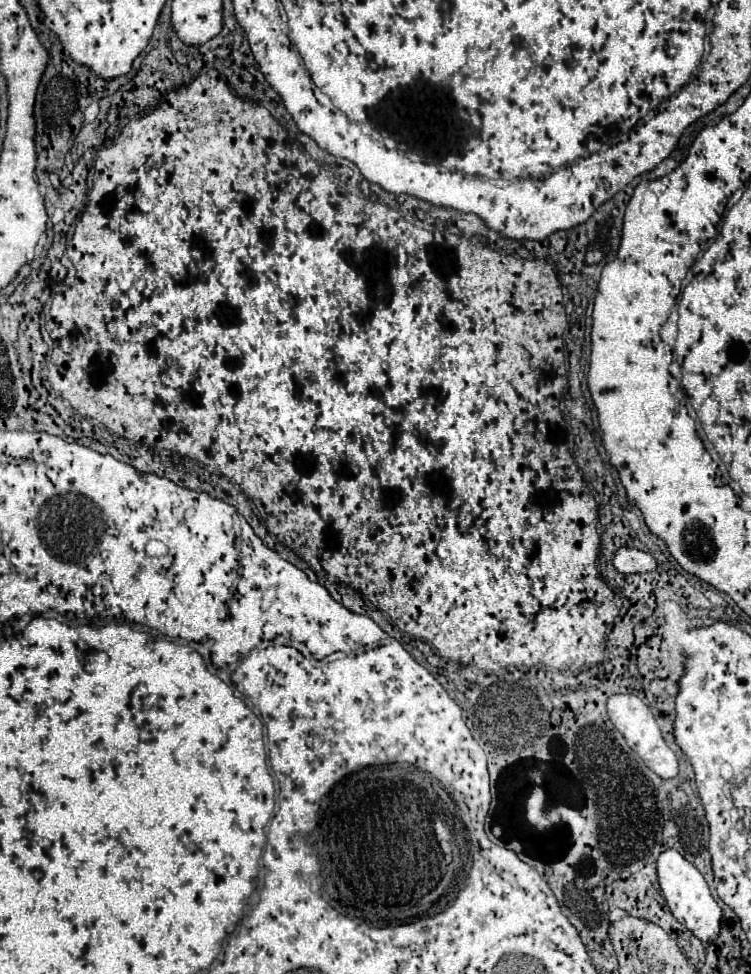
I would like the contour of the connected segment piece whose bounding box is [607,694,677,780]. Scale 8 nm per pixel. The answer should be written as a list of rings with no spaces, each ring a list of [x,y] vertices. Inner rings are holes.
[[[615,694],[609,698],[607,702],[607,710],[609,710],[609,720],[613,722],[613,726],[625,736],[627,744],[641,756],[641,760],[663,780],[671,780],[677,776],[677,756],[673,754],[673,750],[665,744],[661,730],[649,710],[647,704],[643,704],[637,696],[633,694]]]

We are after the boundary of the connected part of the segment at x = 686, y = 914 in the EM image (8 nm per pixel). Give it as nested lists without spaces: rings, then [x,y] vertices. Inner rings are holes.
[[[665,850],[659,860],[657,860],[657,874],[659,874],[659,884],[663,890],[663,896],[667,900],[667,906],[671,908],[673,916],[689,930],[693,932],[695,938],[699,938],[705,946],[715,942],[719,936],[719,926],[721,926],[721,908],[711,896],[711,890],[697,872],[693,864],[689,864],[677,850]]]

